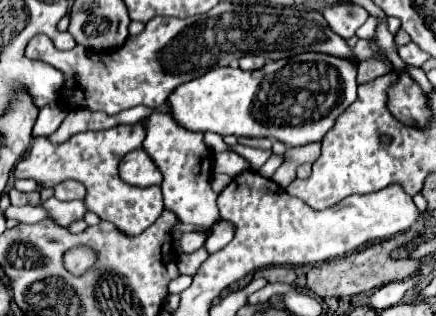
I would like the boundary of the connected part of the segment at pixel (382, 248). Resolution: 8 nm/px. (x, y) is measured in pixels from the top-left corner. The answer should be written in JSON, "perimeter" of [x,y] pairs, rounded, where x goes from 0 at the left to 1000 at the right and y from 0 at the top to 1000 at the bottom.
{"perimeter":[[[878,759],[851,778],[837,778],[828,797],[810,797],[787,816],[750,823],[732,842],[718,842],[704,861],[704,911],[722,924],[736,943],[768,937],[768,943],[796,943],[823,924],[851,924],[856,911],[874,899],[892,899],[906,886],[929,886],[947,873],[961,848],[961,823],[897,823],[892,797],[906,785],[911,759]]]}

